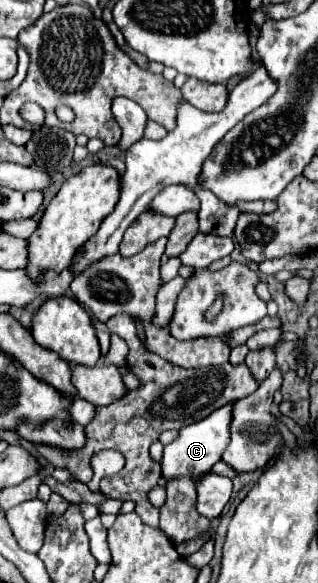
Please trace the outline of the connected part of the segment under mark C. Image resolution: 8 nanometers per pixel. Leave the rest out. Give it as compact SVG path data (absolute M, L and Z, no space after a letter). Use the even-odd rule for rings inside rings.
M232 404L228 408L220 408L220 412L214 412L208 416L208 420L200 420L200 424L192 424L180 430L180 436L164 446L164 454L160 460L162 466L162 476L158 480L158 486L164 486L172 478L196 478L204 472L208 472L222 456L222 448L228 442L228 424L230 424L230 414L232 414Z

